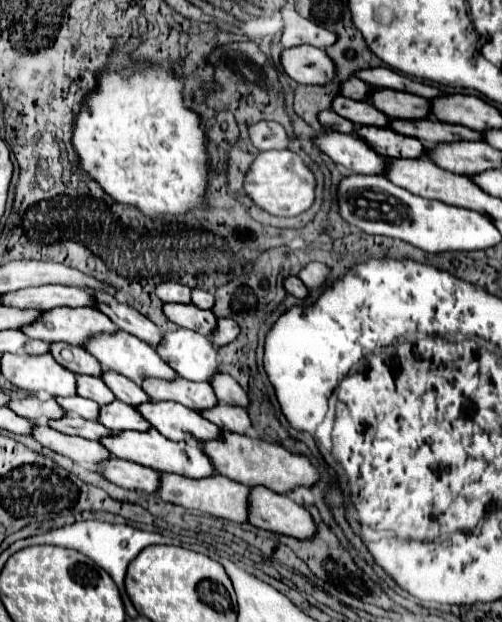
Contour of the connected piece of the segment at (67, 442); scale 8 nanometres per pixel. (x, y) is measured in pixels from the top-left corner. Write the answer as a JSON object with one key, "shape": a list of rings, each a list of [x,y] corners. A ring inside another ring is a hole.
{"shape":[[[42,421],[42,425],[38,425],[38,429],[34,429],[32,437],[38,443],[42,443],[44,447],[48,447],[60,455],[66,455],[80,465],[86,465],[86,463],[96,465],[100,461],[112,459],[112,453],[100,441],[86,441],[82,437],[64,435],[64,433],[48,427],[46,421]]]}

